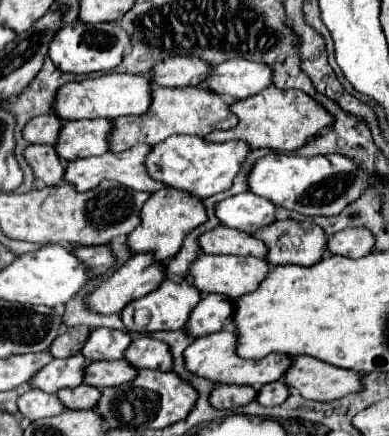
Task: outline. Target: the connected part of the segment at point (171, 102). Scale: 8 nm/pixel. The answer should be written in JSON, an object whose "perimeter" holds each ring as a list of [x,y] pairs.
{"perimeter":[[[203,86],[195,88],[153,88],[153,104],[151,112],[143,116],[121,116],[115,120],[115,136],[111,138],[113,152],[125,152],[135,144],[149,144],[155,146],[169,136],[175,134],[193,134],[193,136],[207,136],[213,130],[229,130],[237,126],[237,116],[231,112],[231,104],[223,100],[223,96],[209,92]]]}

